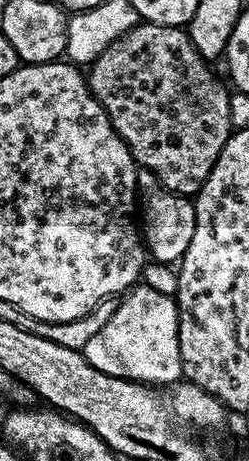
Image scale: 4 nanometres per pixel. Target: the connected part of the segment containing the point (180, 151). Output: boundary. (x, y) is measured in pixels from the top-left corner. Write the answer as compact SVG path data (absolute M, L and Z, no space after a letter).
M139 23L132 31L128 31L120 39L116 39L116 43L107 46L106 50L95 59L93 65L89 66L88 69L88 84L92 95L104 107L104 111L108 115L112 127L120 135L120 139L124 139L128 151L134 157L134 164L147 169L152 175L156 175L156 179L164 188L179 195L197 194L198 188L208 179L220 151L224 151L224 143L230 138L232 132L230 121L231 90L229 88L226 90L222 86L221 79L210 69L213 69L211 62L202 57L200 51L196 51L189 32L185 28L177 25L151 25L149 23Z

